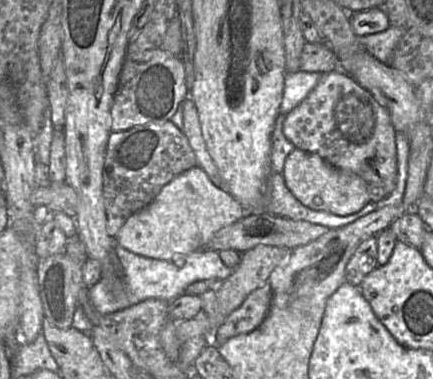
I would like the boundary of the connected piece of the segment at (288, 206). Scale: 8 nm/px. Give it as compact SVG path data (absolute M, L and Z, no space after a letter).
M272 172L268 179L268 193L265 195L264 209L256 212L265 212L294 220L303 220L309 223L326 226L329 229L350 224L359 218L381 209L378 202L369 202L360 211L339 216L325 211L315 211L299 202L287 188L283 175Z

